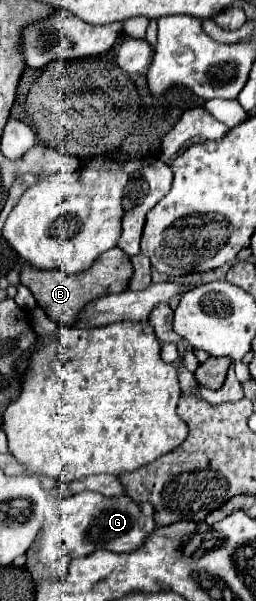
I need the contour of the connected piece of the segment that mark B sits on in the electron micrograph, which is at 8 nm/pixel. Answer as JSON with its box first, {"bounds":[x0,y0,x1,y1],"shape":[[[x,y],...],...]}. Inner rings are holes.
{"bounds":[20,248,132,324],"shape":[[[110,248],[104,254],[94,260],[94,264],[80,272],[80,274],[64,274],[58,268],[52,270],[38,270],[30,264],[22,264],[20,268],[20,282],[34,294],[40,308],[46,310],[46,314],[58,322],[58,324],[74,324],[76,314],[82,310],[82,306],[98,296],[122,292],[128,288],[128,280],[132,278],[132,264],[128,254],[124,254],[120,248]]]}

